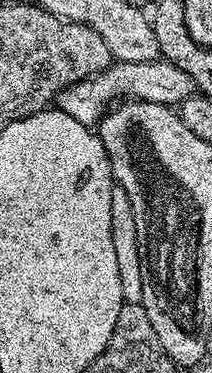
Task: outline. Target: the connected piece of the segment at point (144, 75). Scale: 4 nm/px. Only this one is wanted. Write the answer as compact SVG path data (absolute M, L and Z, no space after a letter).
M164 59L147 63L114 60L102 73L64 89L57 95L55 105L67 115L71 115L71 119L79 119L79 123L93 127L109 112L114 103L122 99L180 107L183 99L194 96L194 93L195 86L191 75L187 75L187 71L182 71L175 63Z

